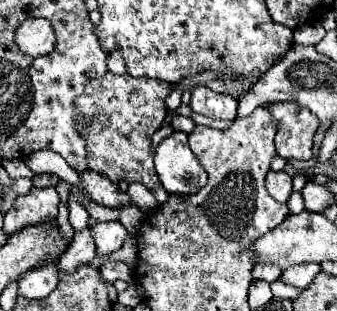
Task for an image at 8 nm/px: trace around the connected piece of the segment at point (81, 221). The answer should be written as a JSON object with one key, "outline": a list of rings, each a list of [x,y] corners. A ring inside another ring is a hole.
{"outline":[[[69,194],[67,204],[69,204],[69,212],[73,214],[73,228],[75,228],[77,232],[79,232],[79,230],[85,230],[85,228],[89,226],[89,214],[87,214],[85,206],[83,206],[73,194]]]}

